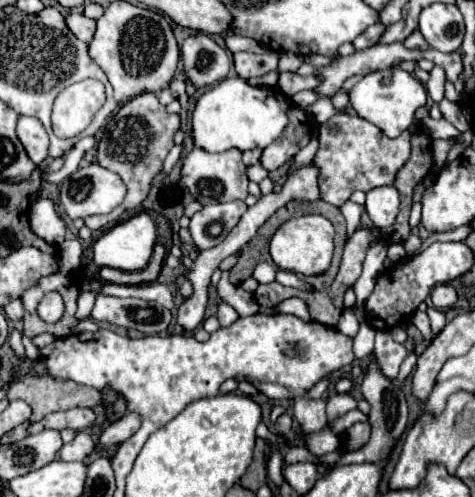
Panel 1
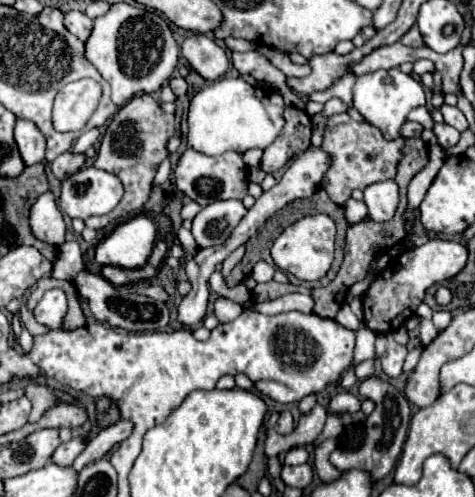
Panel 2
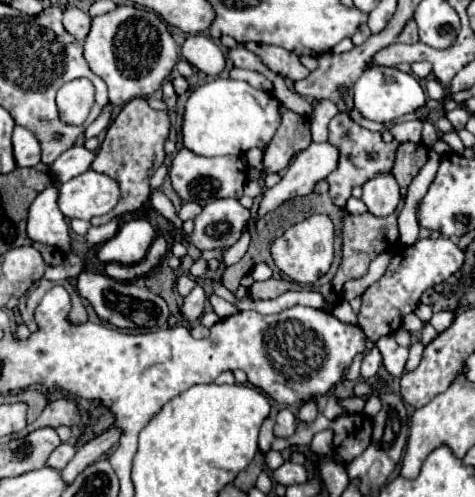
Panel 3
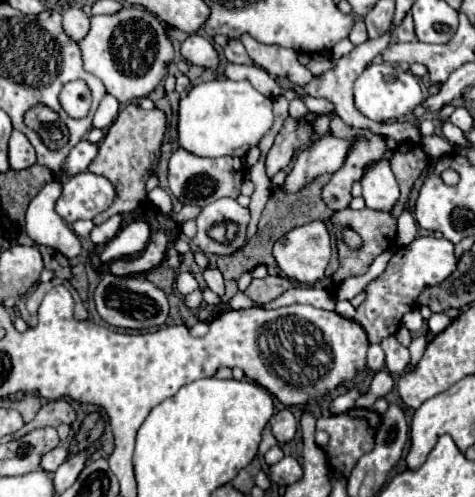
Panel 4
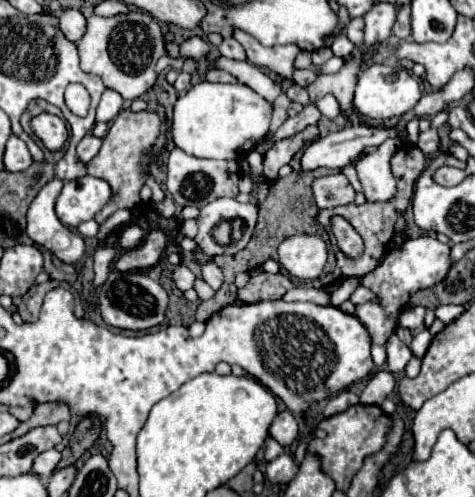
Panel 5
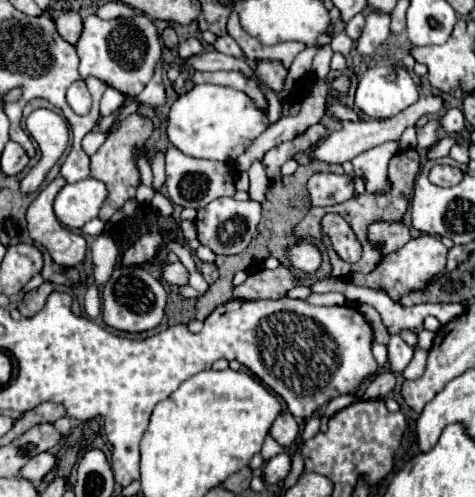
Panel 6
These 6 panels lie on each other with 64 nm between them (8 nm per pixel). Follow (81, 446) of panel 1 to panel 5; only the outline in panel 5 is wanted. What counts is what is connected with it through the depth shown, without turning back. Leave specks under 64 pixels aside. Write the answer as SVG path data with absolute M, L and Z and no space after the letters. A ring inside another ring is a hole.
M46 450L34 460L30 472L36 474L40 480L46 480L46 478L52 476L58 462L60 462L60 452L58 450Z

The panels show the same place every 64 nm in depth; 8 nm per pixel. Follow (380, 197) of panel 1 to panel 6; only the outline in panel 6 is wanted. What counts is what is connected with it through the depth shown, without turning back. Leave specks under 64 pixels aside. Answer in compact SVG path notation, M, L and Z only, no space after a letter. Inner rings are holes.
M398 142L380 144L376 148L370 148L368 152L362 152L360 156L352 158L356 176L364 178L368 192L386 192L388 180L386 180L386 168L390 158L396 154Z

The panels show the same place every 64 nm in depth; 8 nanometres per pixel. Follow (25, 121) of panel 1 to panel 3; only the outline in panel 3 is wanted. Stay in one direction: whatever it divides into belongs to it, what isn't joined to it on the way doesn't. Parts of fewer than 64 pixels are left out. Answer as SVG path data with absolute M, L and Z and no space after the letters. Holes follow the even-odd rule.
M14 128L12 146L16 166L36 166L40 162L40 144L26 128Z

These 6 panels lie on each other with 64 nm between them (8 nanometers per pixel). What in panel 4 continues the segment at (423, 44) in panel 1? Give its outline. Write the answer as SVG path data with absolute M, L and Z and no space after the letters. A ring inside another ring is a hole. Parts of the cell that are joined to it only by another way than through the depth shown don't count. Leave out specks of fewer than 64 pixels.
M408 12L404 16L404 20L394 28L394 36L398 38L398 42L412 42L416 40L416 34L414 34L414 24L412 24L412 14Z

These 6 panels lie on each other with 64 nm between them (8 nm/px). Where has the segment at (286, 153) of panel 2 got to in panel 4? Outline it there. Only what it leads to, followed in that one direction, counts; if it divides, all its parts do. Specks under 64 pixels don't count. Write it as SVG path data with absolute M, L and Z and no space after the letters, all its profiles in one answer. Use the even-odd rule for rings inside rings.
M288 118L284 122L284 128L280 130L280 134L274 140L274 146L270 148L270 152L266 156L266 172L268 172L268 176L272 178L278 170L286 168L290 164L294 152L310 144L312 134L314 134L312 124L308 124L308 122L300 124L298 120Z

